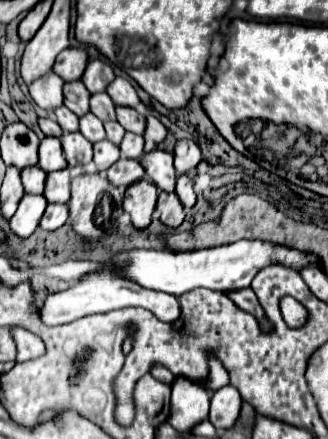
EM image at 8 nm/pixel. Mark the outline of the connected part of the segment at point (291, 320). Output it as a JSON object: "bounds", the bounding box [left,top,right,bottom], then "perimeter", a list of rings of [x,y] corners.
{"bounds":[281,297,307,327],"perimeter":[[[283,297],[281,299],[281,313],[283,313],[283,319],[289,327],[301,327],[305,325],[305,319],[307,319],[307,309],[293,297]]]}

